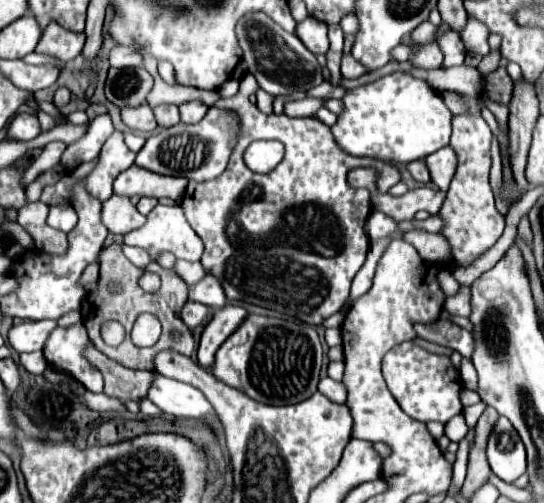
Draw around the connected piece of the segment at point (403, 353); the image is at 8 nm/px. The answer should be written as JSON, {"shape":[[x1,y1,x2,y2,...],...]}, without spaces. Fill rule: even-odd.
{"shape":[[406,341,386,353,382,361,382,373,390,393,412,419,422,423,428,421,448,423,454,415,462,413,462,403,460,403,462,383,460,383,458,367,452,365,450,357,432,355,422,347,416,347,412,341]]}

